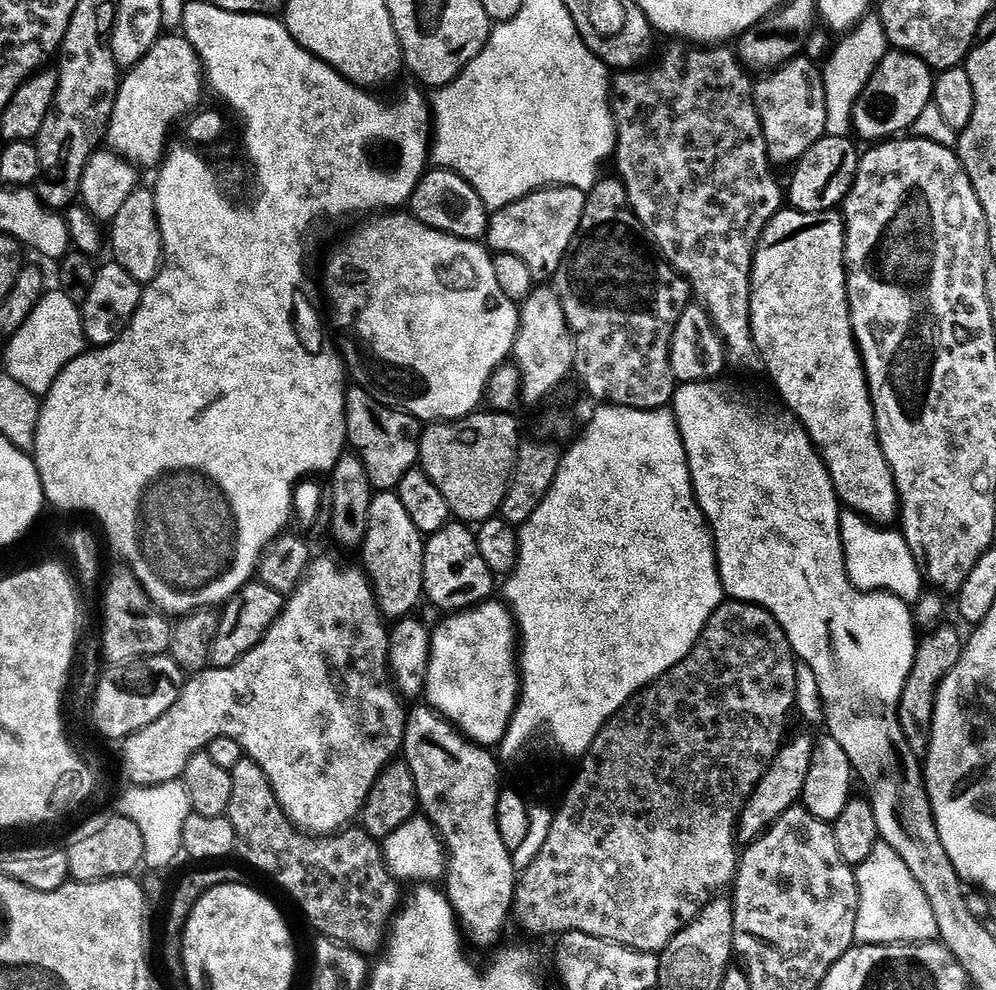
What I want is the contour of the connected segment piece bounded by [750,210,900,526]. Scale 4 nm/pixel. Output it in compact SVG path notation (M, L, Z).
M781 210L768 224L768 229L760 240L760 247L756 250L756 261L752 267L752 293L750 294L752 337L756 343L759 363L761 365L764 363L764 368L768 371L773 386L780 391L780 396L788 403L789 410L801 420L797 421L806 429L808 437L812 439L820 457L824 459L841 505L845 509L860 513L861 516L877 525L888 526L891 525L891 520L893 523L897 519L900 510L900 495L896 492L894 474L886 462L880 440L876 437L876 415L872 409L872 396L868 392L868 379L864 373L864 362L860 358L860 349L856 347L856 339L852 333L850 306L848 305L848 269L844 266L844 221L840 218L828 219L832 218L820 218L814 222L813 217L805 216L803 212Z

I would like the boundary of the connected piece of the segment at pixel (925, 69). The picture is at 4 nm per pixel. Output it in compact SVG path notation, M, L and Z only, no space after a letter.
M899 50L889 51L851 113L857 136L865 144L877 144L905 133L902 131L912 127L931 105L935 81L933 69L924 60Z

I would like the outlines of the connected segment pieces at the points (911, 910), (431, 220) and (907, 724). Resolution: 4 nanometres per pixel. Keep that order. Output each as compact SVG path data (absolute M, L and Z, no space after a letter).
M877 841L866 862L857 865L855 874L859 888L855 938L859 945L876 948L880 944L896 942L921 944L931 943L939 937L940 923L934 918L934 910L925 891L888 843Z
M434 168L426 172L408 206L412 218L430 229L462 240L477 241L487 235L490 214L481 196L465 179L451 170Z
M939 627L926 640L919 641L916 650L916 661L912 667L912 677L906 682L904 693L900 699L898 715L904 740L917 758L927 757L928 747L932 741L932 719L936 709L936 689L944 679L958 666L960 656L964 652L965 641L952 628Z

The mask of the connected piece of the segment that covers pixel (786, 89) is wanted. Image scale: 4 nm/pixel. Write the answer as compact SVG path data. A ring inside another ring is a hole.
M795 58L775 69L758 88L760 122L764 131L768 158L773 165L795 165L829 131L826 94L822 72L808 60Z

